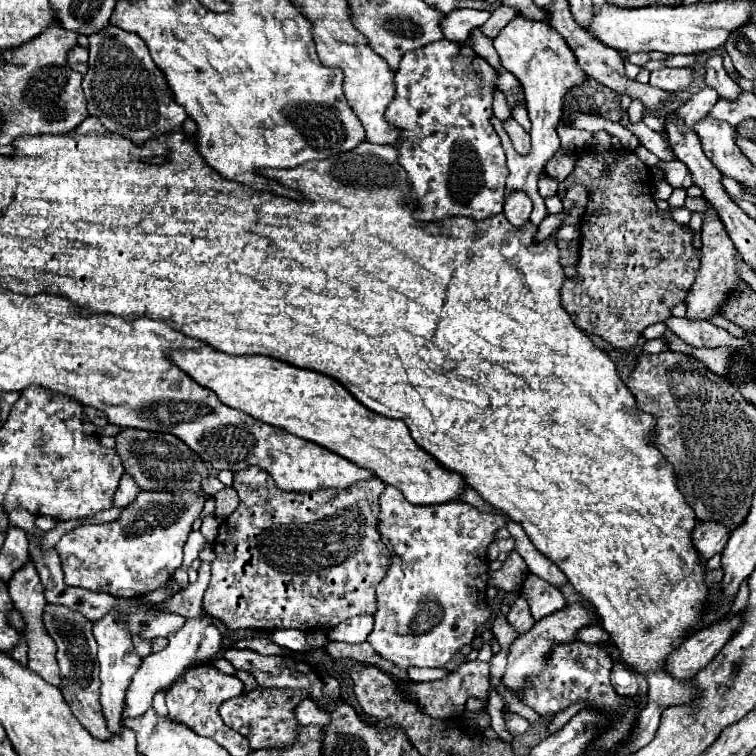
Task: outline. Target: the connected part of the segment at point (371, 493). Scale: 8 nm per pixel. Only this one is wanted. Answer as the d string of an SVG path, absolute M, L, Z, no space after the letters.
M246 468L234 474L232 488L240 496L238 508L220 524L214 540L216 558L212 566L212 580L204 594L204 610L220 618L230 630L264 628L264 630L318 630L336 626L358 614L376 614L376 584L384 578L392 562L390 550L380 536L380 496L384 482L372 476L346 490L318 490L318 492L280 492L262 468Z

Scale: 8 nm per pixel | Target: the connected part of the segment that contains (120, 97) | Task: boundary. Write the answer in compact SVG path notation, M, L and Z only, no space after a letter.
M106 24L100 32L88 36L88 42L90 60L82 88L88 102L88 114L96 116L108 132L116 132L136 146L144 146L148 138L172 132L184 124L188 116L184 108L174 102L170 88L162 80L162 74L140 36Z

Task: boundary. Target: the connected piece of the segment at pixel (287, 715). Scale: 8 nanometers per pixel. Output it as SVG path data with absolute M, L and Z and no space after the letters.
M256 688L252 692L240 694L238 698L226 700L220 706L220 716L230 728L234 728L236 732L240 732L250 740L252 750L290 746L296 738L296 728L298 728L298 722L294 718L294 708L306 696L308 694L304 690L300 692L300 690L288 690L288 688L274 688L274 690Z

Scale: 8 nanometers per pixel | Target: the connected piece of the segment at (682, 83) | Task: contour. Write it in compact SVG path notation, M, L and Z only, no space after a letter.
M662 68L650 74L650 84L662 90L688 90L696 80L696 72L692 68Z

